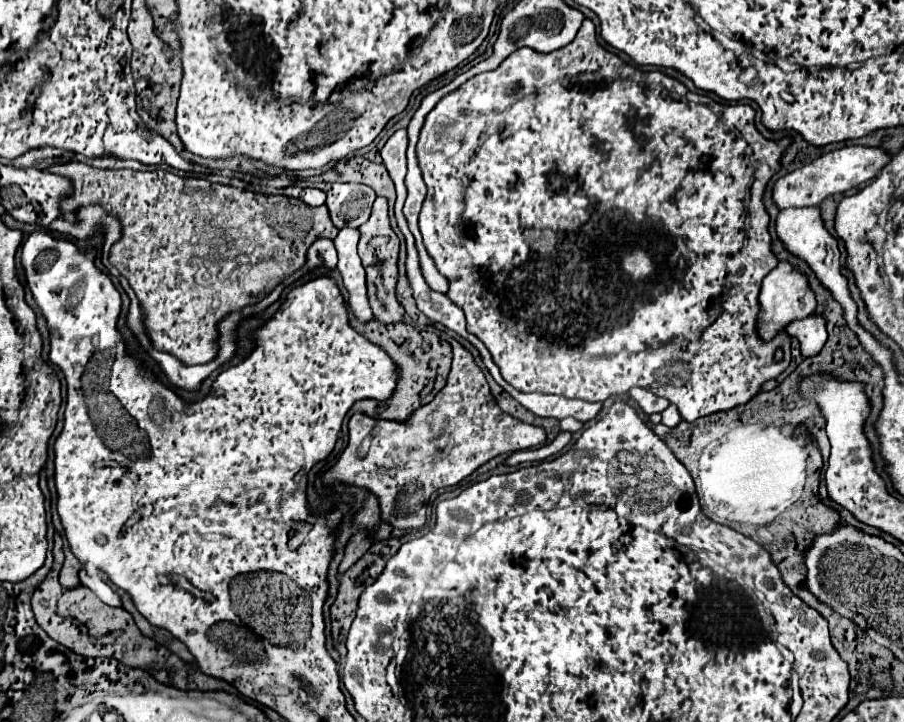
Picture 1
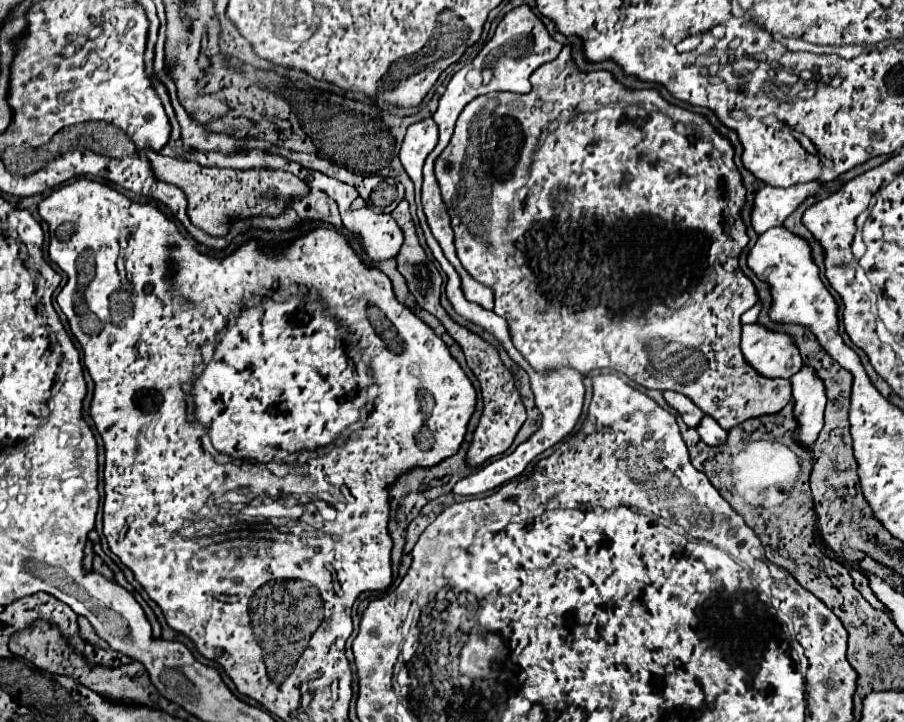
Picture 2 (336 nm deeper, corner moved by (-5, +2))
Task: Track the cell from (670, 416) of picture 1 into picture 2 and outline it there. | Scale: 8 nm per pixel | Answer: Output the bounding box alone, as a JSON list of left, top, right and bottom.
[696,415,726,445]

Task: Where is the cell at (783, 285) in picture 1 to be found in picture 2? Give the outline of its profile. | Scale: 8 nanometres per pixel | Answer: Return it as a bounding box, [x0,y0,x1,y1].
[740,323,802,379]

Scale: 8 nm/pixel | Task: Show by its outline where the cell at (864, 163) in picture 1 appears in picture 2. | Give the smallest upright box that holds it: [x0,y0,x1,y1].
[752,183,822,233]

